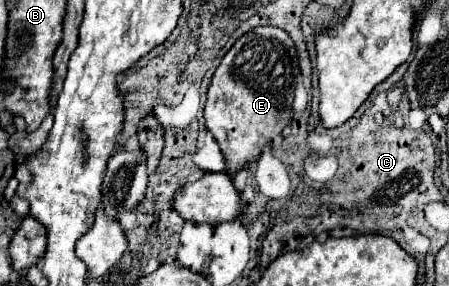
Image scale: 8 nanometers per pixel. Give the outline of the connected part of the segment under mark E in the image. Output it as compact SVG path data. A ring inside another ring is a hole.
M255 27L235 41L215 69L203 115L207 129L213 133L227 159L229 175L257 159L263 145L281 135L291 123L297 65L295 45L283 29Z

